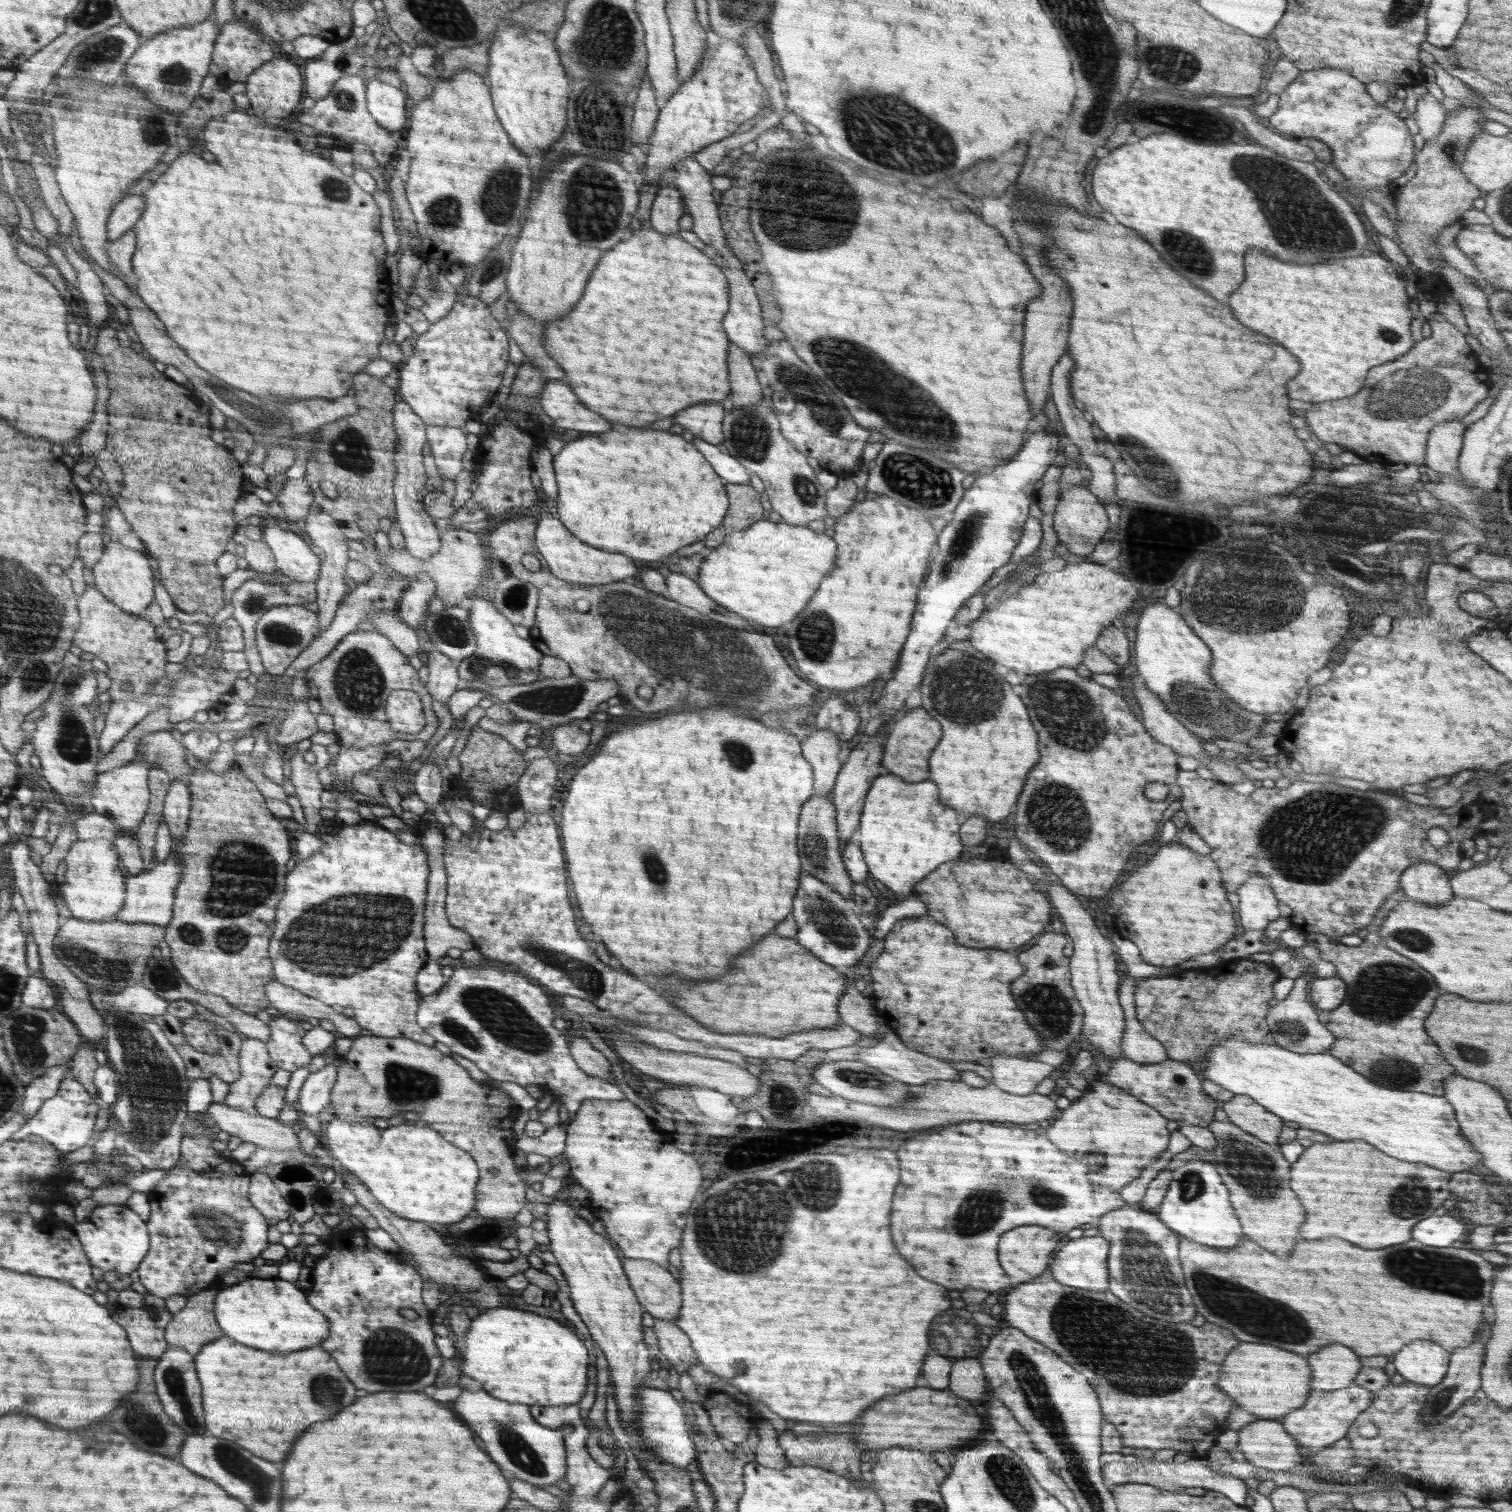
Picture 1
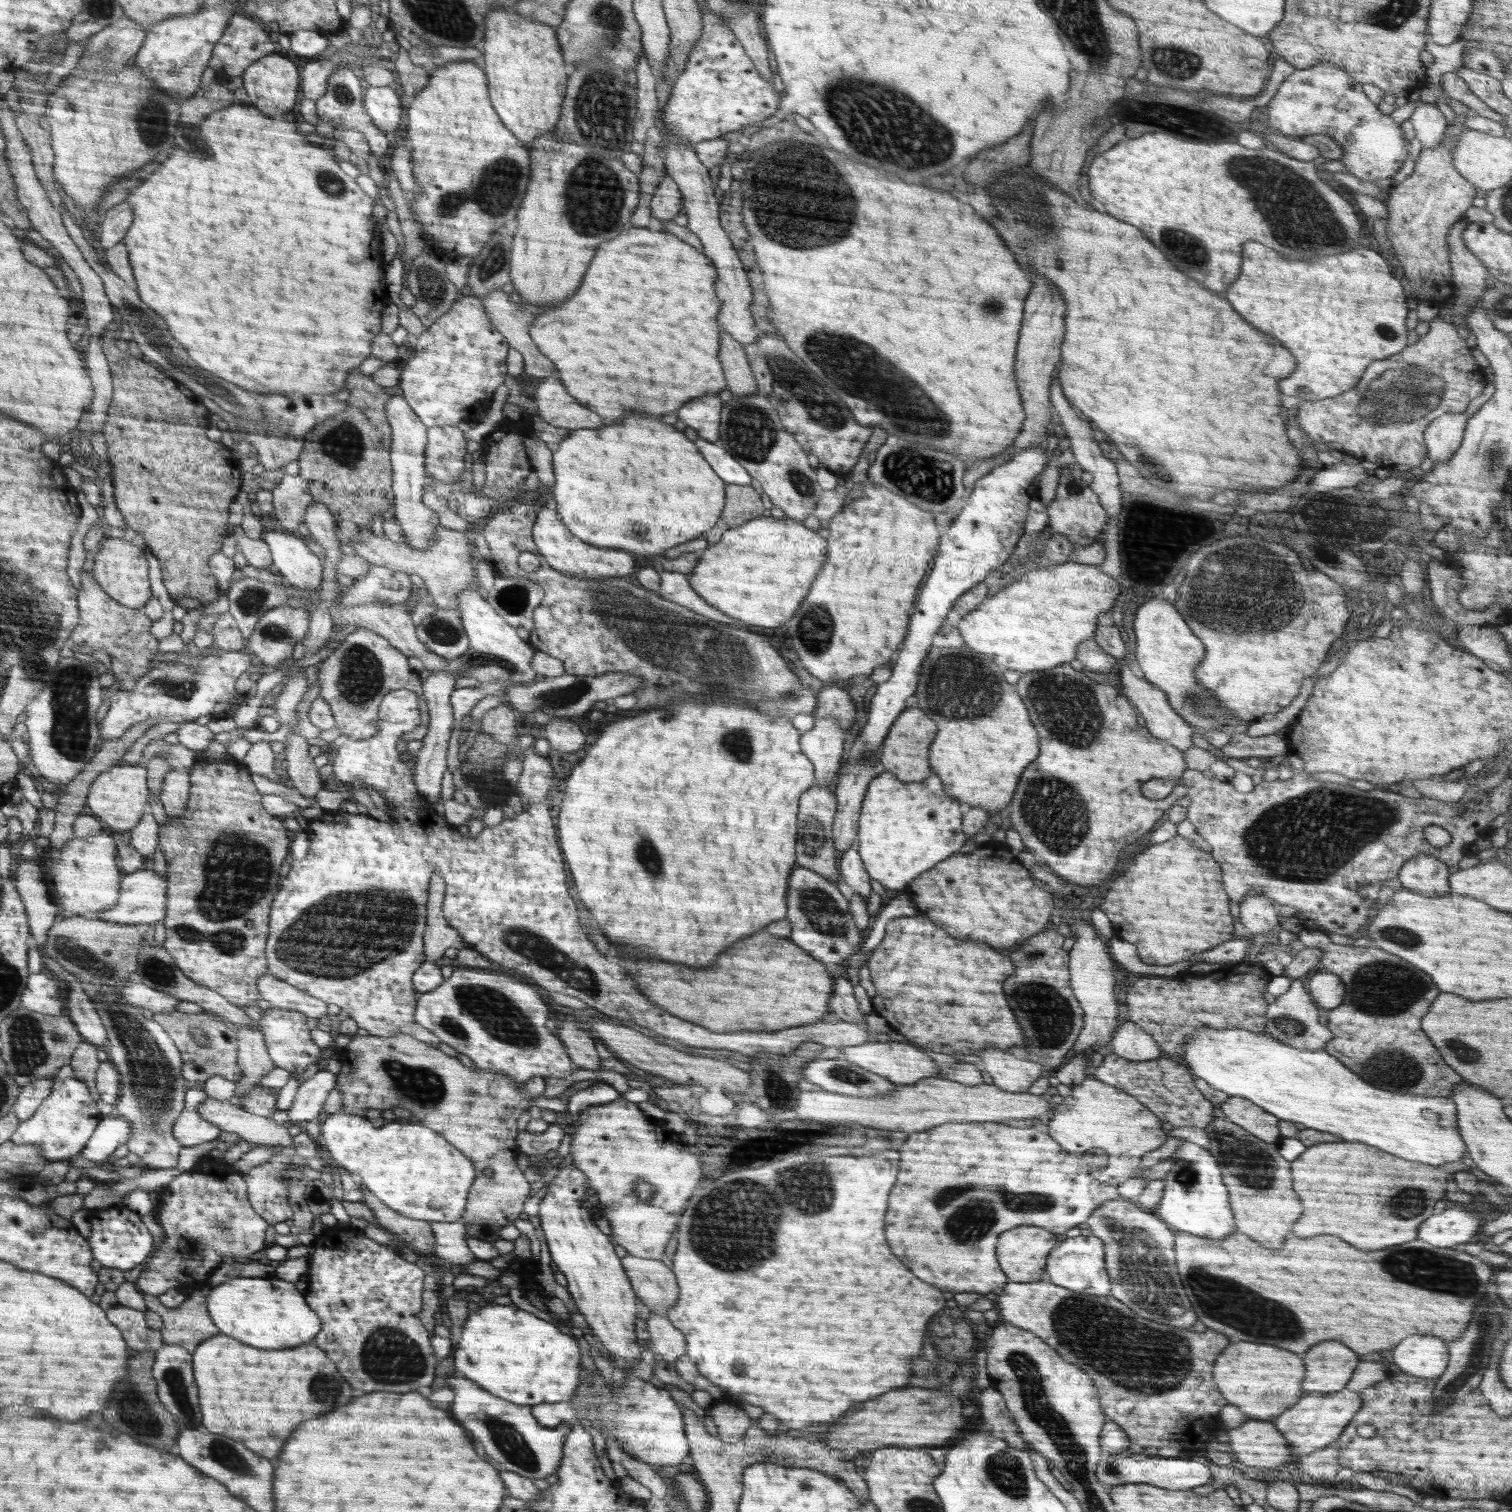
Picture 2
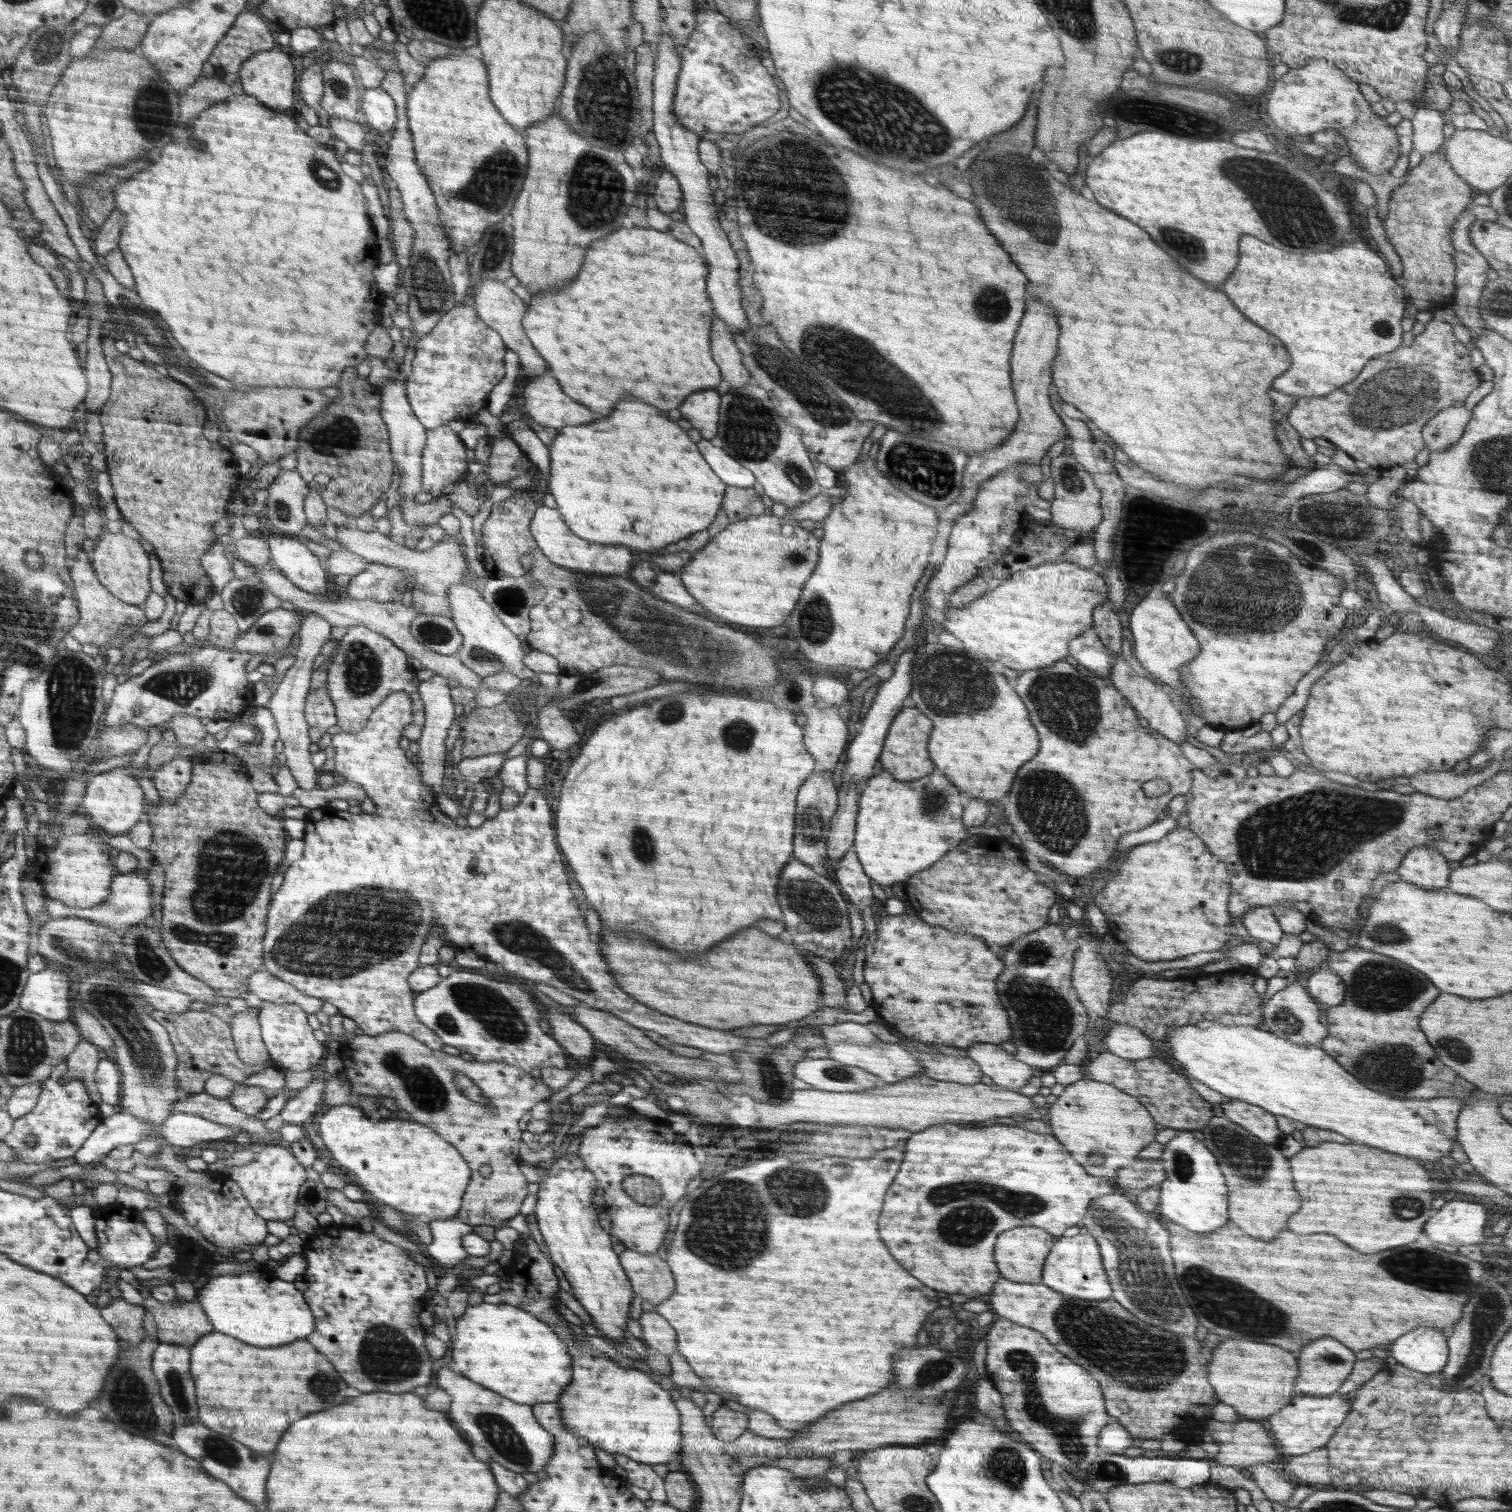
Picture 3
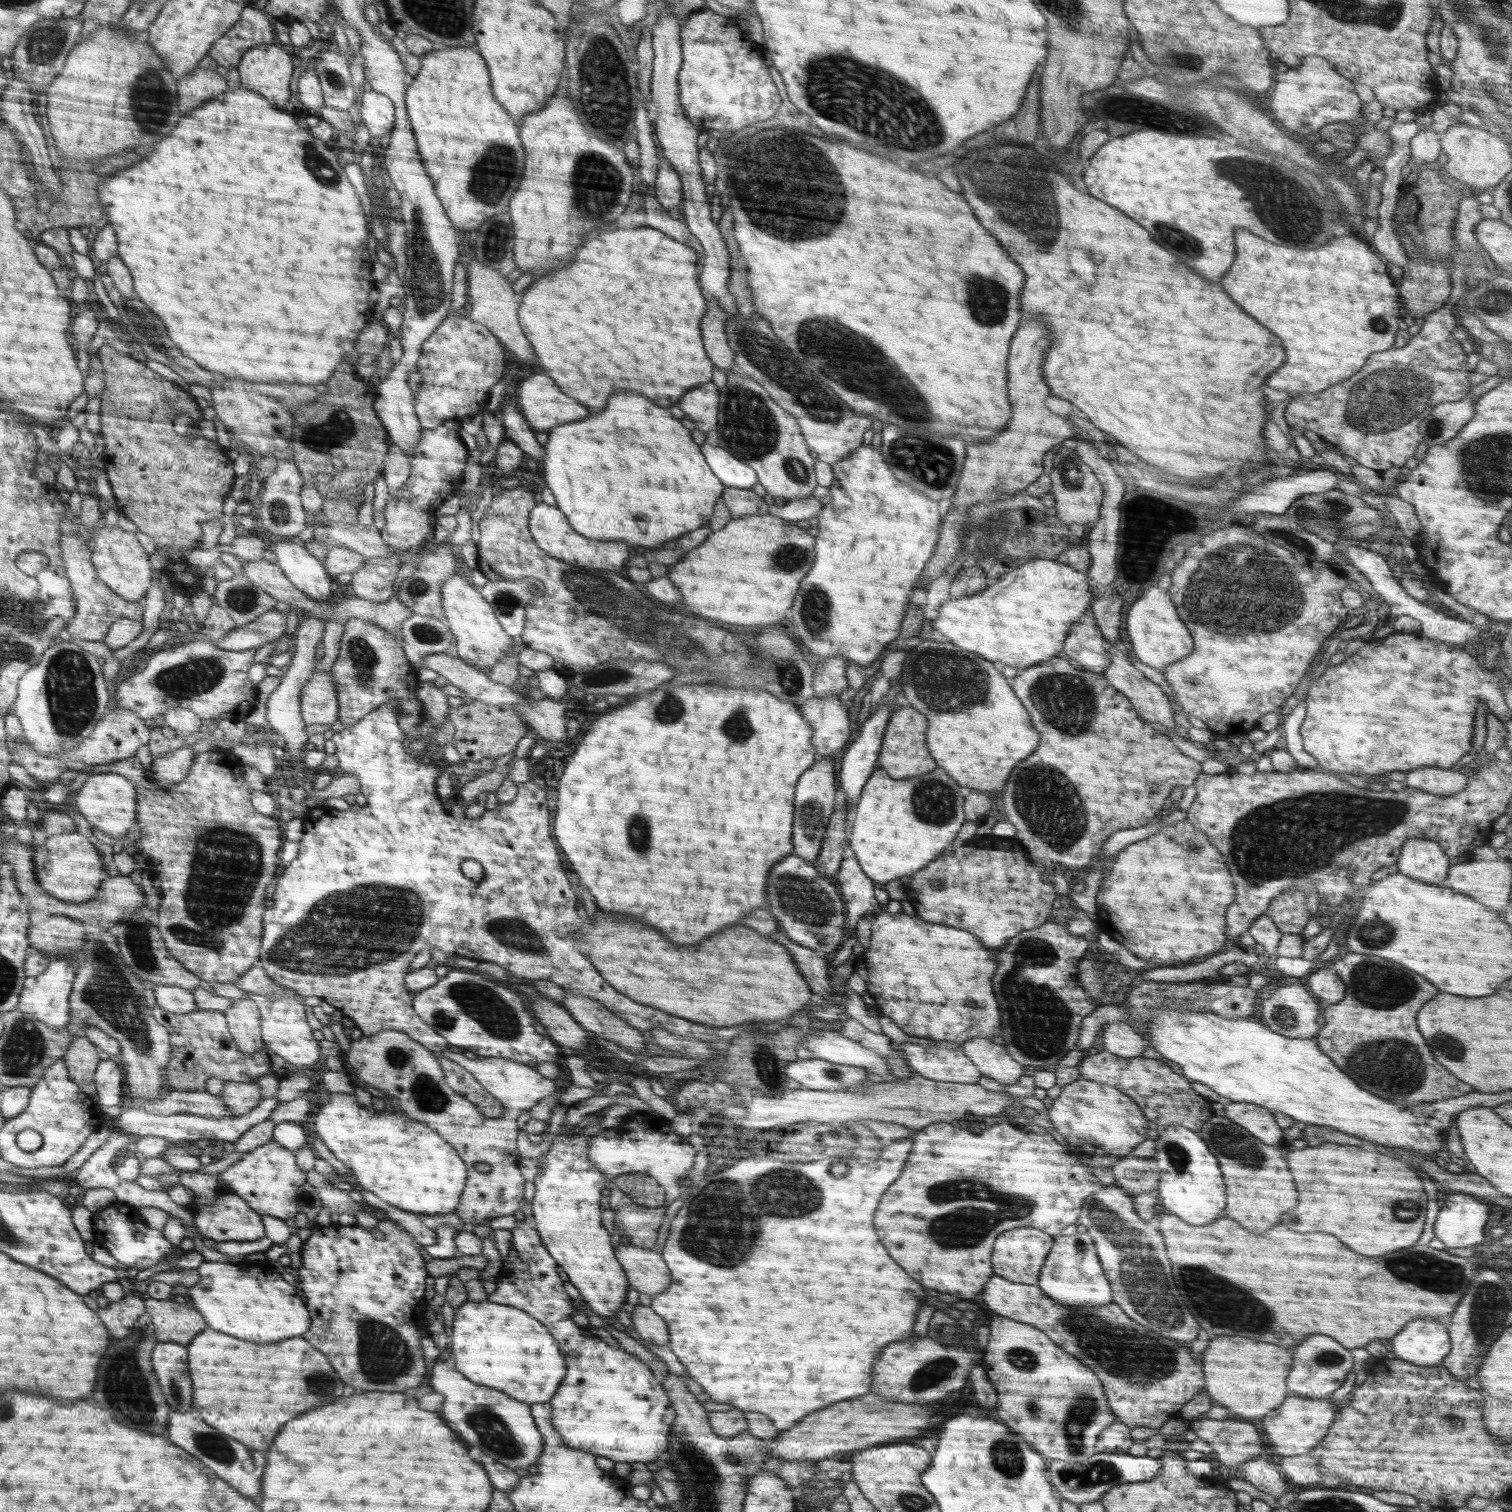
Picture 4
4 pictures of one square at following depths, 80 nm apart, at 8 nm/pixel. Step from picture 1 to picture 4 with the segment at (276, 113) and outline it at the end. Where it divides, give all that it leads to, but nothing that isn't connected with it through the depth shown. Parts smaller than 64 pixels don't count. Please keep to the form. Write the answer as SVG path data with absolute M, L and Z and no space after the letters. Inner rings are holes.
M278 43L257 44L241 58L237 66L241 86L258 91L274 106L282 106L290 100L292 66L290 54Z

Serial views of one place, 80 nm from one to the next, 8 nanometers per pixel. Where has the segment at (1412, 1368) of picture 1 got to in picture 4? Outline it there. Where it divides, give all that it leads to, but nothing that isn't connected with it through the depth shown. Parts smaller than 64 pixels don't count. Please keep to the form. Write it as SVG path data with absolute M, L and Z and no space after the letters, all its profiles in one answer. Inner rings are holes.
M1436 1318L1411 1320L1392 1338L1394 1356L1418 1366L1441 1365L1450 1349L1446 1322Z

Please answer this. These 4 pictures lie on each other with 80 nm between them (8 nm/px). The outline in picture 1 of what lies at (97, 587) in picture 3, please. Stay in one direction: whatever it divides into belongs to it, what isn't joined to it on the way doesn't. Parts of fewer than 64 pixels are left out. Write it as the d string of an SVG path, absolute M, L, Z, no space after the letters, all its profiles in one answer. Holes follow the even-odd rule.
M88 586L77 598L77 608L81 611L81 626L74 634L74 644L84 653L94 654L106 663L108 677L112 681L109 688L112 701L138 700L151 692L153 685L160 677L164 677L166 662L166 646L154 632L154 624L138 615L126 613L116 604L106 599L97 587ZM122 685L132 685L130 691Z

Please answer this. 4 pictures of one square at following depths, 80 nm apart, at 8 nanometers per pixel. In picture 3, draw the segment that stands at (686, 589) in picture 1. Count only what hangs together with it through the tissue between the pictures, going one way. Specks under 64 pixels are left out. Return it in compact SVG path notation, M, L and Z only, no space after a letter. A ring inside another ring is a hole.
M660 573L656 584L652 586L652 593L658 594L658 598L666 598L665 602L674 602L686 610L694 610L696 614L706 614L706 610L688 594L688 590L684 588L682 580L674 574Z

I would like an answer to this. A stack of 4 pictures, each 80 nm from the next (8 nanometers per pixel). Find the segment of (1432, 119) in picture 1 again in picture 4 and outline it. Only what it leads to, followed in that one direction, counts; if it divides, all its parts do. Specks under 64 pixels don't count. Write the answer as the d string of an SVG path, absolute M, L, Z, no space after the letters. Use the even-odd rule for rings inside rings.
M1432 110L1420 111L1416 123L1420 124L1420 132L1411 138L1410 154L1420 162L1436 162L1442 154L1440 135L1432 128Z

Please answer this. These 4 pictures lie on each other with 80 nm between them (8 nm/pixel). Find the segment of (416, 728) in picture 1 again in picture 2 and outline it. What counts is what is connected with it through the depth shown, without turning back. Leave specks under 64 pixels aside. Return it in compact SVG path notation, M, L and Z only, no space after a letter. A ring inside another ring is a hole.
M408 689L393 690L380 704L380 721L377 723L378 732L366 741L354 741L343 734L341 734L334 742L333 745L336 748L334 754L332 768L332 777L340 785L349 785L353 780L363 780L369 787L374 787L383 796L383 799L387 802L388 813L391 818L391 823L386 824L384 822L350 822L350 830L348 830L348 824L344 822L324 822L318 819L309 821L308 828L305 830L310 838L310 850L304 860L293 861L290 867L290 871L286 878L282 880L282 894L278 894L278 902L274 902L274 910L270 917L270 934L268 938L268 948L266 954L268 955L268 967L272 976L279 978L280 980L286 981L292 986L298 987L298 990L304 991L306 994L310 994L323 1000L328 1004L337 1004L342 1010L348 1012L351 1019L360 1027L364 1028L370 1035L386 1037L394 1036L394 1034L414 1034L414 1038L422 1038L422 1042L426 1042L427 1045L438 1046L440 1040L430 1032L418 1026L418 1022L414 1020L414 1010L416 1008L416 994L418 992L413 987L413 974L416 970L420 969L422 963L425 961L425 953L422 954L422 936L424 936L424 926L426 926L426 900L428 900L428 882L430 882L430 876L434 872L442 874L444 882L448 884L446 886L446 898L444 898L444 910L443 914L448 920L448 924L458 931L458 934L462 935L464 942L469 944L469 948L477 950L480 954L483 954L490 961L498 962L502 966L509 968L510 970L520 970L524 976L532 978L537 983L537 986L542 986L546 990L554 990L562 994L572 995L574 998L579 998L582 1002L585 1002L588 1007L596 1008L596 1010L608 1015L609 1017L626 1020L626 1022L634 1022L644 1028L654 1030L658 1035L667 1036L668 1038L676 1039L677 1041L689 1044L692 1047L702 1048L713 1048L713 1049L726 1049L733 1050L740 1055L740 1058L748 1056L754 1056L755 1054L761 1053L766 1050L770 1054L790 1054L793 1050L796 1050L804 1042L821 1042L824 1047L828 1048L846 1048L847 1046L858 1046L866 1042L868 1032L864 1024L852 1024L850 1022L836 1019L833 1022L815 1022L814 1024L806 1024L802 1026L794 1026L792 1028L786 1028L780 1030L780 1032L772 1032L772 1034L766 1034L766 1032L724 1032L718 1033L710 1032L707 1028L702 1028L699 1024L693 1022L686 1022L681 1018L676 1018L672 1014L668 1014L666 1010L662 1010L660 1006L652 1004L646 996L642 996L634 984L634 980L626 974L626 966L622 962L618 962L618 958L614 958L614 952L610 950L610 958L604 958L594 944L590 944L588 936L584 934L584 930L580 928L580 922L578 922L578 910L576 910L576 904L574 900L570 898L568 894L568 874L564 870L564 857L562 856L562 850L558 846L558 840L556 840L556 828L554 828L554 822L552 822L552 816L550 816L550 810L548 805L544 802L530 802L525 803L524 810L520 815L516 817L506 817L502 820L502 823L494 827L485 827L476 837L462 838L454 825L450 825L446 820L439 817L434 809L432 809L432 803L427 802L424 807L416 807L412 804L414 798L418 798L419 792L416 788L413 773L410 765L407 763L407 758L400 754L396 745L404 734L409 734L415 728L418 728L421 723L421 710L419 709L419 698L415 692Z

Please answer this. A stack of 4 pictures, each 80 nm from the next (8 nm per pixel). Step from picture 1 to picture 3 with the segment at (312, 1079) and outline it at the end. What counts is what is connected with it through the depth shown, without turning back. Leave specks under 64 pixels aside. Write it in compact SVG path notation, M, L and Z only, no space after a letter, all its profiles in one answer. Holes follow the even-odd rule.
M325 1072L313 1078L312 1082L298 1090L298 1094L286 1102L284 1109L278 1115L286 1123L300 1125L303 1122L311 1121L317 1117L316 1111L319 1110L322 1097L324 1097L324 1084L330 1074Z

